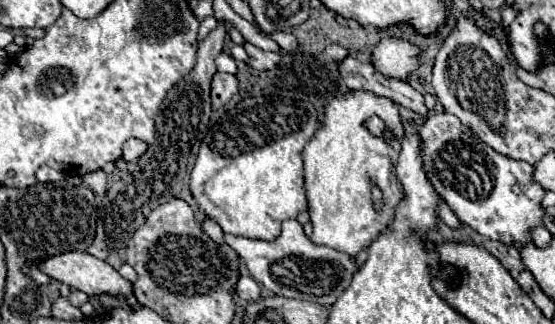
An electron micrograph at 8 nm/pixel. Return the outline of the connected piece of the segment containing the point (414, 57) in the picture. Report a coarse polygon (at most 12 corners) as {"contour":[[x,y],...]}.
{"contour":[[404,37],[380,39],[370,65],[388,79],[408,81],[422,49]]}

